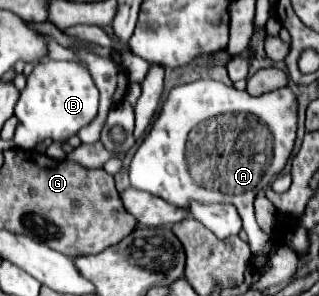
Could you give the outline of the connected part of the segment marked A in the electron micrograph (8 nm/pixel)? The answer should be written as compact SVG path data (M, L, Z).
M213 79L179 85L167 95L149 135L131 159L131 187L183 209L191 199L233 203L243 219L251 253L269 255L271 237L255 221L253 199L285 167L295 131L297 101L289 87L251 97L247 91L237 91Z

